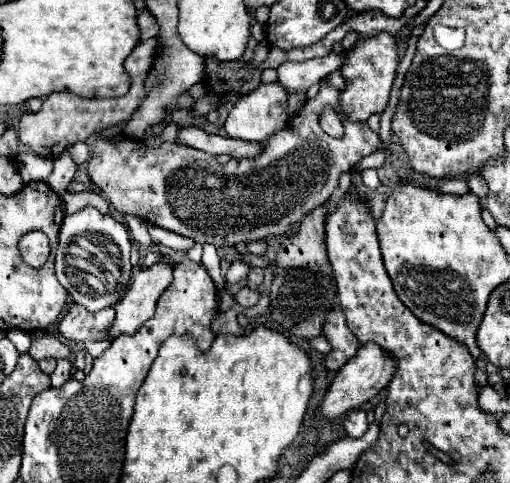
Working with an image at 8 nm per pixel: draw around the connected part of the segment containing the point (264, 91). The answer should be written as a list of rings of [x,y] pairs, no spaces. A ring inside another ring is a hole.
[[[260,83],[254,91],[248,95],[240,97],[240,101],[232,107],[232,111],[226,117],[224,129],[230,137],[244,139],[244,141],[254,141],[254,143],[264,143],[270,135],[276,131],[282,131],[288,125],[288,111],[286,111],[286,91],[280,89],[278,83]]]

